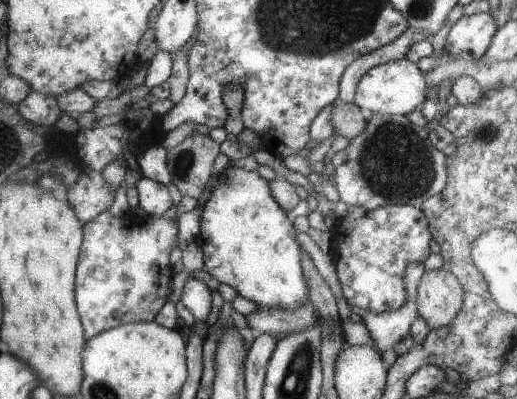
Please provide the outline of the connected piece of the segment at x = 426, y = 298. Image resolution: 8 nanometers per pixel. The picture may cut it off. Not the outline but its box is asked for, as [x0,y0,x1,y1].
[417,267,463,329]

